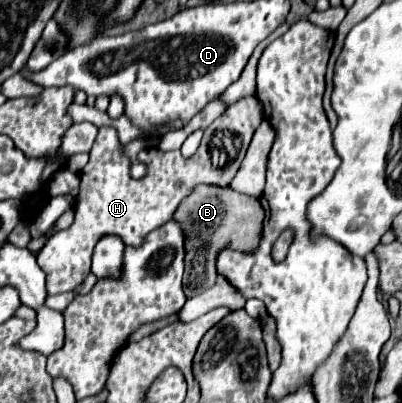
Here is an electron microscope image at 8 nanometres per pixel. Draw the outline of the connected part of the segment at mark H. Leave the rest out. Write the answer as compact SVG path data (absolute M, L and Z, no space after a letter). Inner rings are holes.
M249 96L242 101L236 101L234 105L228 107L228 111L216 119L203 133L201 139L202 145L198 147L198 151L190 157L190 159L184 159L180 155L180 151L160 151L156 147L148 147L148 149L142 149L138 153L138 159L142 163L146 163L148 167L148 173L144 179L140 181L134 181L130 177L130 161L122 149L122 143L116 135L116 129L114 127L100 127L98 129L98 137L96 137L96 143L90 151L90 161L88 165L82 169L82 183L80 183L80 195L76 199L76 219L72 223L72 227L68 231L60 231L58 235L54 235L52 239L48 239L48 243L44 245L44 249L38 253L38 265L40 269L46 273L46 289L48 289L48 295L56 295L56 293L68 293L68 291L74 291L90 273L90 261L92 261L92 251L94 251L94 245L98 243L98 239L102 235L118 235L126 247L140 247L140 241L144 241L144 235L148 235L148 231L164 225L166 221L172 219L176 207L182 203L182 199L186 199L190 195L190 191L194 191L196 185L218 185L218 187L230 187L234 175L238 173L240 169L240 163L244 159L244 153L250 145L250 139L254 135L254 131L258 129L258 125L264 121L264 107L256 96ZM216 131L232 131L236 135L242 137L242 149L238 151L238 155L234 158L234 161L226 164L225 167L214 167L211 163L210 154L210 140L212 139Z

